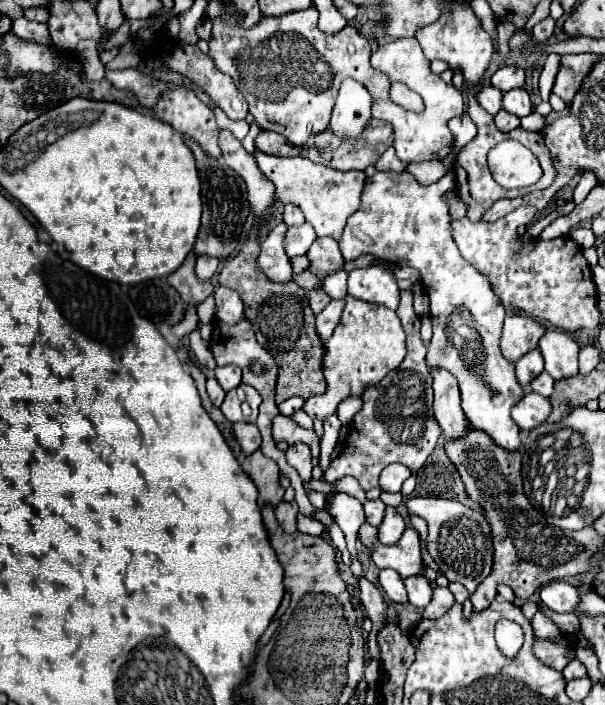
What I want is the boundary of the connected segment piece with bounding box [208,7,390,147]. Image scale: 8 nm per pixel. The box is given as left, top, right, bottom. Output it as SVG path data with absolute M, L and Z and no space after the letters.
M308 7L304 11L288 13L282 17L264 17L254 27L244 29L236 21L214 17L212 19L212 37L208 41L208 55L214 59L214 63L222 69L222 73L230 75L238 91L248 101L248 109L254 115L256 123L260 127L274 127L280 135L284 135L290 143L296 147L302 147L306 139L312 133L320 133L328 127L334 99L338 95L338 87L342 79L356 77L358 81L366 83L370 95L374 97L388 97L390 81L386 81L386 75L374 71L366 59L370 59L370 45L368 41L360 41L362 35L354 27L346 27L338 35L326 35L318 31L318 11L314 7Z

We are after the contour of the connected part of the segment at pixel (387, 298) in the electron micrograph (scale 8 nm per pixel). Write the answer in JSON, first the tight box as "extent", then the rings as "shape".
{"extent":[348,265,400,309],"shape":[[[382,265],[352,269],[348,273],[348,293],[360,301],[380,303],[390,309],[396,309],[400,301],[400,289],[396,277],[390,269]]]}

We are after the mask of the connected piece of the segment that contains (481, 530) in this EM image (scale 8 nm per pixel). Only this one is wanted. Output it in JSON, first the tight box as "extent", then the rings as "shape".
{"extent":[406,497,492,593],"shape":[[[410,497],[406,501],[410,513],[416,513],[428,521],[428,551],[436,563],[440,563],[444,575],[450,581],[460,581],[470,593],[490,575],[492,571],[492,529],[486,521],[484,511],[462,505],[454,499],[440,497]]]}

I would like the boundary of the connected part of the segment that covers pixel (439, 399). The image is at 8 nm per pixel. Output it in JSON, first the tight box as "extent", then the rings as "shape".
{"extent":[432,369,468,439],"shape":[[[432,369],[434,377],[434,417],[446,439],[462,439],[468,433],[468,421],[460,407],[460,391],[456,377],[442,369]]]}

